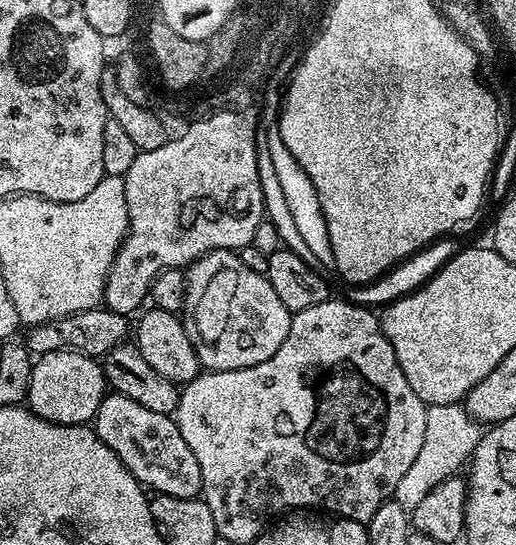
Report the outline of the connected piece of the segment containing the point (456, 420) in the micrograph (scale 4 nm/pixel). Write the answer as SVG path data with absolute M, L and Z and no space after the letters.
M462 404L428 405L425 415L425 439L421 443L421 451L417 451L417 459L413 459L409 471L397 482L393 498L401 507L411 510L445 479L456 476L459 468L466 466L475 454L477 443L483 438L484 430L478 421L468 415Z

